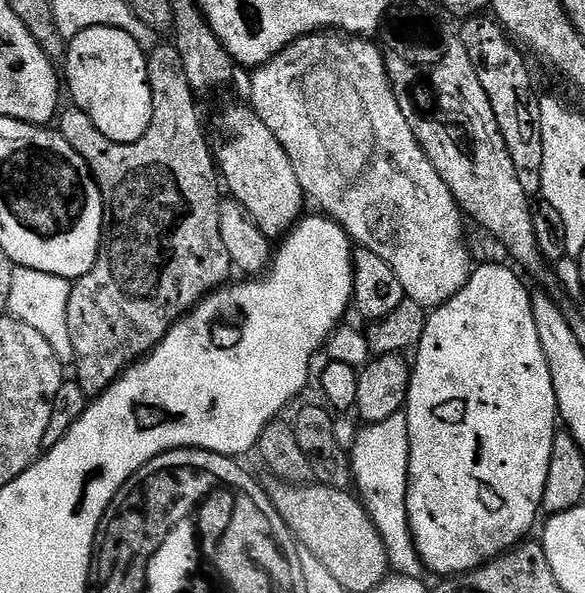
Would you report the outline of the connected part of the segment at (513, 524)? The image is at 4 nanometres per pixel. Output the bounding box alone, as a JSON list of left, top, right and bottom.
[406,262,558,576]

